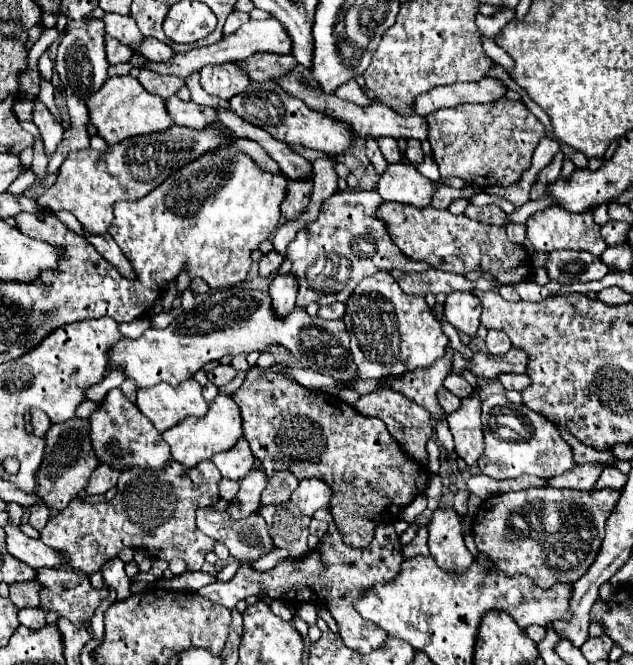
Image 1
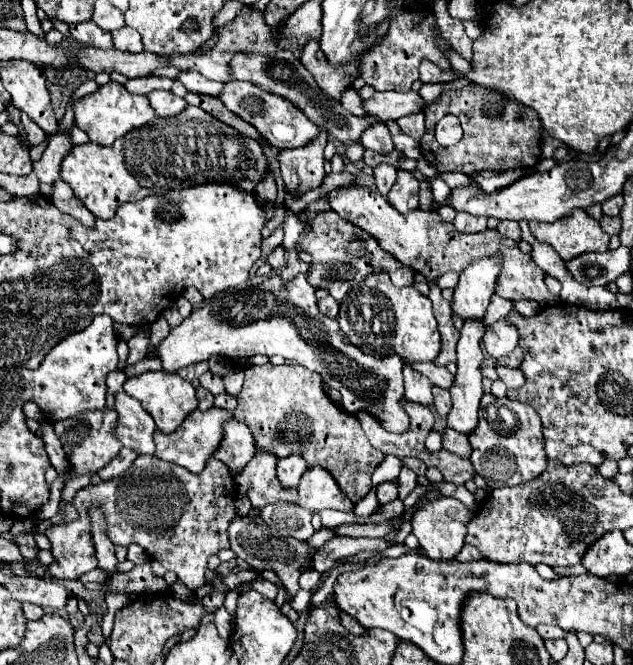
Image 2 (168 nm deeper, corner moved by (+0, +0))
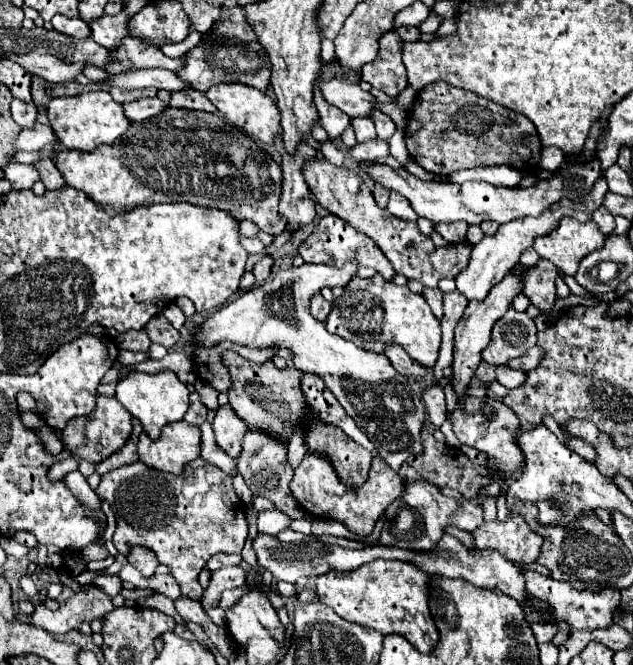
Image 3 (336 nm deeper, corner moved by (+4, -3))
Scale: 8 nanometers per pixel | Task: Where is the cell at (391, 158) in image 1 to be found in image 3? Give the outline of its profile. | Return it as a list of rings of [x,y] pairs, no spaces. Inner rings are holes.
[[[359,117],[359,119],[353,119],[353,129],[355,129],[355,137],[359,143],[363,141],[371,141],[377,137],[375,133],[375,125],[369,117]]]

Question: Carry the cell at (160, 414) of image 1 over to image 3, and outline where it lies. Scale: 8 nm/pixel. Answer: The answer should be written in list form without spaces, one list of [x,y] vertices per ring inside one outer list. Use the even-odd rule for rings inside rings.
[[[161,371],[157,375],[133,373],[117,383],[115,397],[135,419],[141,421],[145,433],[151,439],[159,439],[163,425],[173,423],[173,421],[181,421],[183,415],[187,413],[187,407],[189,407],[189,391],[187,391],[185,383],[181,383],[177,379],[177,375],[171,371]]]

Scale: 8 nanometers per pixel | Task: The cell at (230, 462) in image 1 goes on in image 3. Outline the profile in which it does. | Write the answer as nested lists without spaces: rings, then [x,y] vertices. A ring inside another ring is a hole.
[[[229,405],[219,407],[219,411],[215,413],[213,433],[215,433],[217,447],[223,449],[231,459],[237,459],[241,453],[241,443],[247,433],[247,427]]]

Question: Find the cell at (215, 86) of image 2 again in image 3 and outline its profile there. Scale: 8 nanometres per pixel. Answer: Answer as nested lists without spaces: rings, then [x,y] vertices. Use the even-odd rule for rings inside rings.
[[[139,69],[139,71],[127,71],[115,77],[109,77],[107,83],[115,87],[157,87],[167,91],[181,91],[189,89],[191,85],[183,81],[177,73],[167,69]]]

